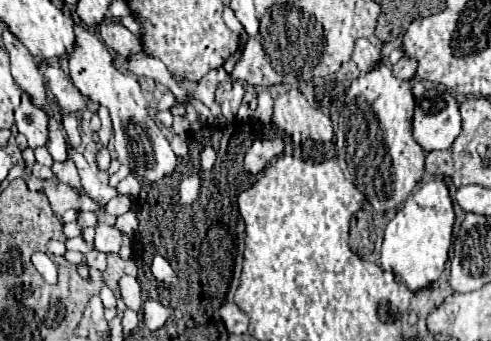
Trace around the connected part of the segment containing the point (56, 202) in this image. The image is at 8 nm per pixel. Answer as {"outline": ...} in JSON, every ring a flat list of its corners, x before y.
{"outline":[[25,175,25,183,31,191,43,191,50,203,57,219,60,219,65,211,73,207,81,207,83,211,95,209,93,201,85,195,77,195,69,185,60,182,56,177,50,180,41,180,33,175]]}

